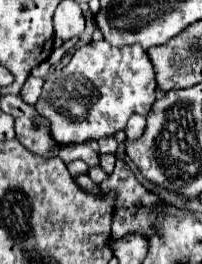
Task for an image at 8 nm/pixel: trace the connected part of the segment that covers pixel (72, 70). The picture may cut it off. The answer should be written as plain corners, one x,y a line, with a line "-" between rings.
100,40
78,48
60,74
56,72
52,78
46,78
42,96
34,108
50,122
50,136
54,142
64,146
114,136
126,128
132,114
146,116
154,100
156,78
146,50
140,44
118,48

